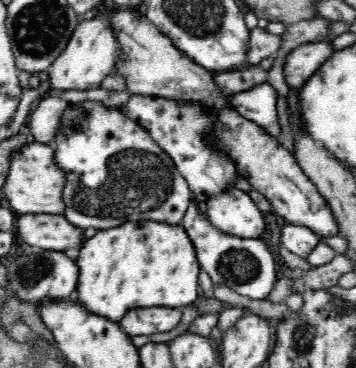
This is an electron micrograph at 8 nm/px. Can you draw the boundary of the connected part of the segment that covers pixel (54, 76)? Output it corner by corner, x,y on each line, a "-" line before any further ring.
84,18
72,34
71,40
65,50
47,68
49,89
59,92
79,92
79,90
97,90
101,82
109,76
113,68
116,48
114,48
113,35
109,34
109,27
101,21

